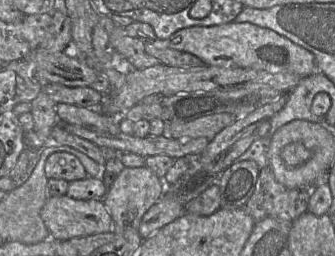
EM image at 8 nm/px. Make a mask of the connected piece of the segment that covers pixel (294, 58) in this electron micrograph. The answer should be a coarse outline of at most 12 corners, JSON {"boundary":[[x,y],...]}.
{"boundary":[[233,21],[159,39],[151,25],[127,36],[193,54],[206,65],[317,71],[311,52],[271,29]]}

